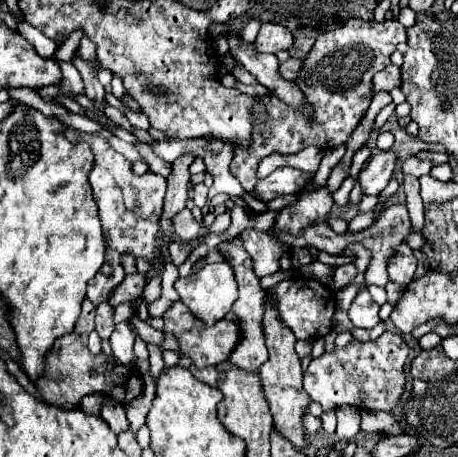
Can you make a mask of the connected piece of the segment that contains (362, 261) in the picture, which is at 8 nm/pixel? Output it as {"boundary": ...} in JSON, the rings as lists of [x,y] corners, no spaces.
{"boundary":[[[348,245],[348,249],[344,251],[344,255],[348,255],[348,253],[354,253],[358,257],[356,259],[356,269],[364,273],[368,269],[368,265],[370,265],[370,259],[372,259],[370,251],[364,245]]]}

